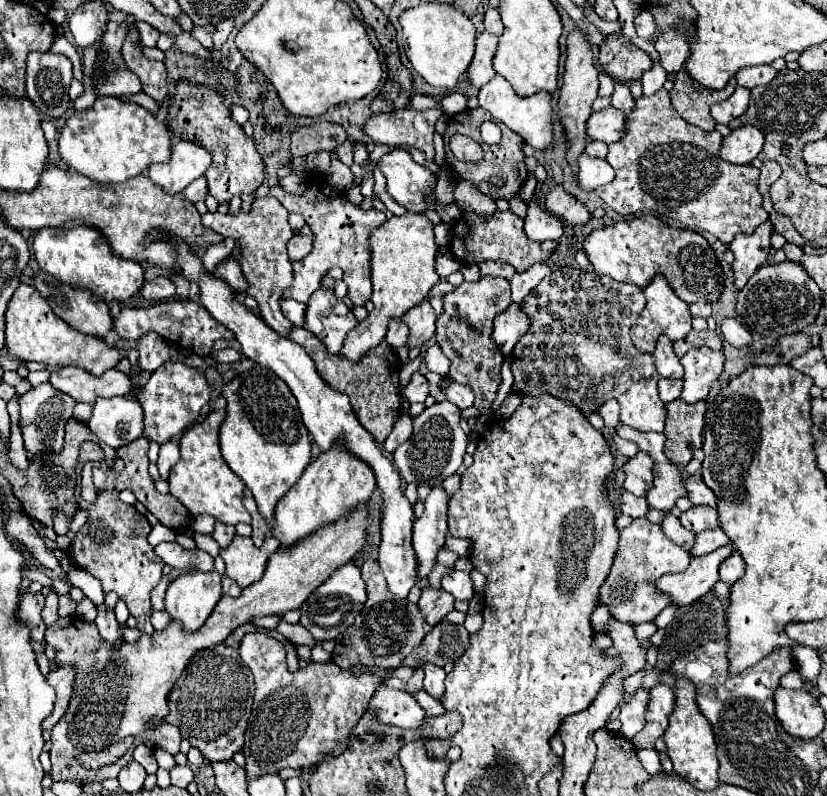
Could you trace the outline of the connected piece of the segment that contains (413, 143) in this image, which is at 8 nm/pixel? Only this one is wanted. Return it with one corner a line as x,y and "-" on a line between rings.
412,107
384,113
384,115
372,115
366,119
362,131
374,141
374,143
386,143
392,147
416,147
424,151
426,160
434,162
434,145
432,145
432,133
436,121
444,115
440,107
428,109
428,111
416,111

